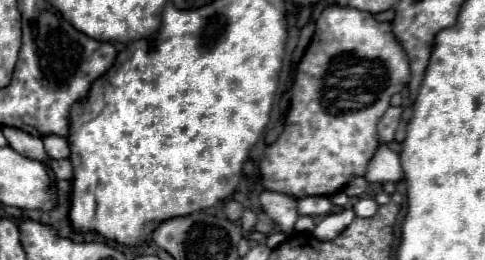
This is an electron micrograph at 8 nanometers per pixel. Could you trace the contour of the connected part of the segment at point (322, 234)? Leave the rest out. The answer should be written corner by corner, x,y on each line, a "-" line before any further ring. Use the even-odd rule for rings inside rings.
344,209
340,213
332,213
332,215
326,215
318,225
316,229
312,231
312,235
316,239
322,239
322,241
330,241
334,237
338,237
352,221
354,221
354,211
352,209

